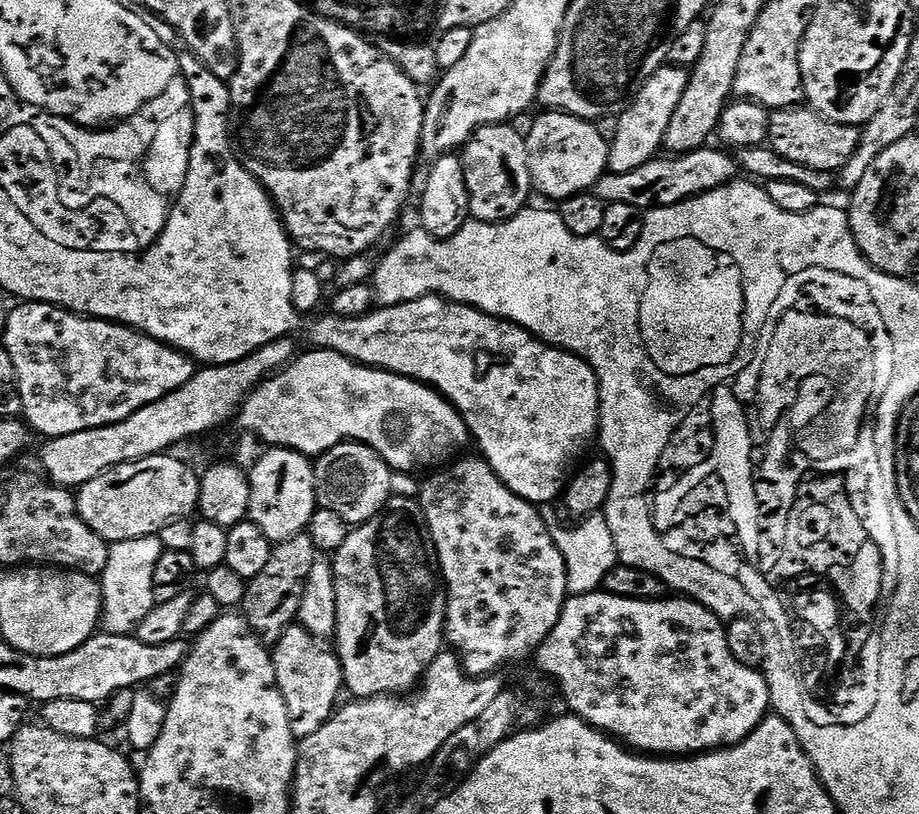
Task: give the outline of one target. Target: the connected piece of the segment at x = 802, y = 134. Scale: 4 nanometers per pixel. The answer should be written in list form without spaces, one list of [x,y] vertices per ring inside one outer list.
[[[797,106],[782,108],[769,115],[766,144],[777,155],[792,163],[822,172],[835,173],[856,153],[856,148],[860,144],[860,133],[859,127],[823,120],[811,108]]]

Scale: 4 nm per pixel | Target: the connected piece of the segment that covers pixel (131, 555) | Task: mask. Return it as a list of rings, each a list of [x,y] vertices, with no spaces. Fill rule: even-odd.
[[[157,535],[148,536],[145,539],[130,539],[109,547],[107,566],[100,576],[102,595],[100,622],[107,635],[122,636],[133,633],[136,625],[140,624],[142,618],[146,618],[148,611],[154,607],[153,601],[150,599],[152,575],[154,574],[154,566],[157,565],[157,560],[163,551],[162,542]]]

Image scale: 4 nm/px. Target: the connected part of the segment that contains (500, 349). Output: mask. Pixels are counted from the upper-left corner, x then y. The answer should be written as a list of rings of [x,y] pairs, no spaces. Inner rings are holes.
[[[427,295],[410,302],[401,304],[389,304],[369,310],[362,316],[335,316],[327,314],[321,320],[316,320],[308,328],[308,336],[313,340],[315,347],[320,350],[337,352],[347,358],[355,360],[357,364],[367,364],[369,368],[381,368],[383,372],[393,372],[399,376],[409,376],[412,380],[419,380],[420,383],[435,388],[464,419],[464,424],[468,427],[471,439],[476,440],[480,447],[479,455],[492,467],[497,478],[505,484],[516,496],[521,496],[533,506],[548,504],[552,499],[559,497],[565,491],[566,481],[570,472],[567,472],[568,463],[580,452],[580,447],[584,444],[584,439],[588,435],[595,433],[598,428],[598,409],[600,407],[600,395],[596,390],[596,376],[592,373],[584,360],[572,352],[566,352],[562,348],[553,348],[551,344],[544,343],[543,340],[536,339],[531,332],[525,328],[519,328],[508,320],[498,320],[494,316],[487,316],[484,312],[470,308],[467,304],[455,304],[452,300],[446,300],[441,296]]]

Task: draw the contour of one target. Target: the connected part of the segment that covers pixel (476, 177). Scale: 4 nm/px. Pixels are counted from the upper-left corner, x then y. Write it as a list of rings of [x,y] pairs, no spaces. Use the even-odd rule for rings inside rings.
[[[500,126],[480,128],[462,148],[466,212],[477,224],[500,224],[518,215],[526,204],[523,194],[516,189],[515,178],[512,177],[512,171],[516,164],[518,168],[522,156],[518,151],[517,141],[515,144],[504,130]]]

